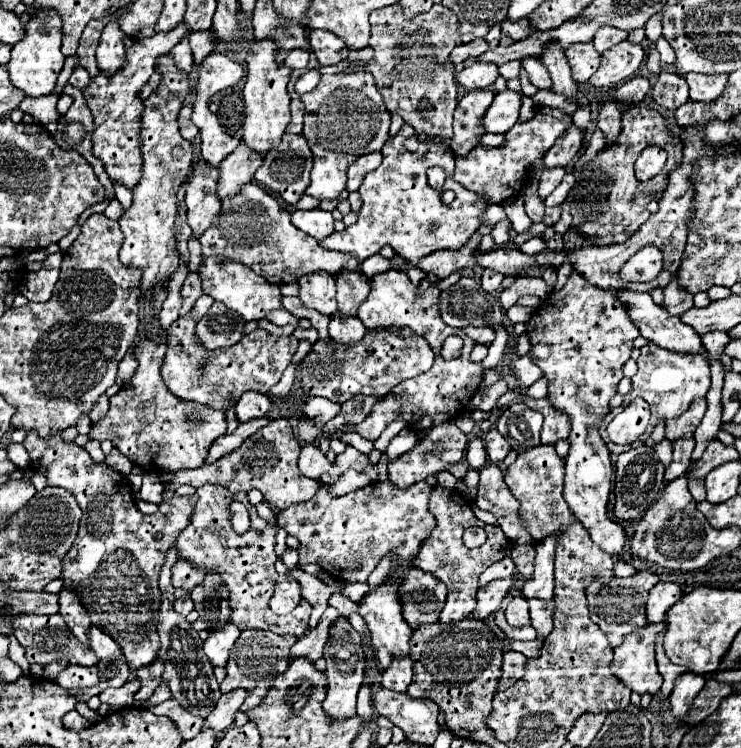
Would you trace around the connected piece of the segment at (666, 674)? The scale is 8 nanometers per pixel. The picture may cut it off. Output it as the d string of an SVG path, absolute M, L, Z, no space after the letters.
M664 631L658 635L658 645L656 645L656 661L658 661L658 669L660 669L660 675L664 677L664 683L662 683L662 695L664 699L668 699L668 695L672 693L672 687L674 687L674 681L678 675L682 675L686 669L678 667L678 665L672 665L670 659L666 657L664 653L664 647L662 647L662 637L664 637Z

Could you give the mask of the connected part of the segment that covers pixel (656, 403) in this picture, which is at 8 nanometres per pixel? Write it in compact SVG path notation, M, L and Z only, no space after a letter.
M648 343L646 347L640 349L638 373L632 377L632 391L630 391L628 395L625 395L620 407L612 408L612 411L604 417L604 421L602 421L602 425L600 425L600 435L602 435L602 439L606 441L610 453L616 453L616 455L618 455L618 453L626 451L626 447L614 445L614 443L608 439L606 425L616 417L616 413L622 412L634 397L642 397L644 401L648 401L650 411L652 411L650 425L648 425L646 433L640 437L640 443L642 443L642 441L646 441L646 439L650 437L654 425L656 425L660 419L680 417L680 415L690 407L690 403L692 403L696 397L704 397L704 395L708 393L708 387L710 387L710 363L706 361L706 357L686 357L686 355L682 355L682 353L670 353L670 351L662 349L662 347L656 347L654 343Z

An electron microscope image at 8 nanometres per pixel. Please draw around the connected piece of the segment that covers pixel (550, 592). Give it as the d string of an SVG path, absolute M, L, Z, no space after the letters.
M550 533L544 541L536 543L536 565L534 577L524 585L526 599L554 599L554 551L556 551L558 533Z

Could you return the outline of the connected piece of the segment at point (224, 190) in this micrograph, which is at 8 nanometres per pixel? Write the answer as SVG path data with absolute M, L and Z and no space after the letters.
M244 141L220 163L220 183L218 183L218 195L224 199L228 195L238 193L238 189L254 179L256 169L262 165L260 153L250 153L246 149Z

